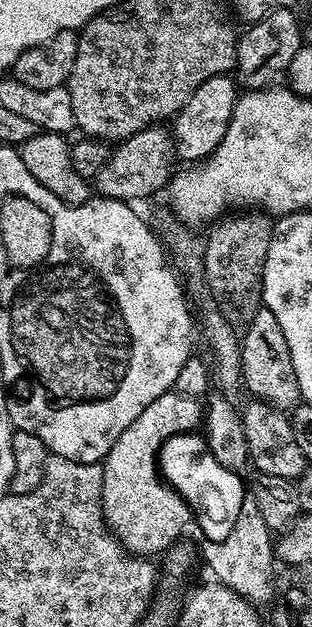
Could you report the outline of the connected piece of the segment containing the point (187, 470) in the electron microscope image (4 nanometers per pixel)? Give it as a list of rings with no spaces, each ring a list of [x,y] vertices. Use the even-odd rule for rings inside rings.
[[[197,431],[170,435],[159,451],[161,476],[186,501],[204,540],[219,542],[232,530],[247,496],[243,477],[223,467],[210,451],[206,438]]]

